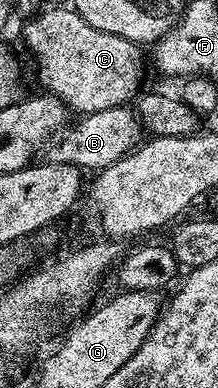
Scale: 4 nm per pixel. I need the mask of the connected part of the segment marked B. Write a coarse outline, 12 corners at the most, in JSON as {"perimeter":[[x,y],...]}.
{"perimeter":[[131,107],[98,110],[51,141],[49,164],[109,168],[141,143]]}

